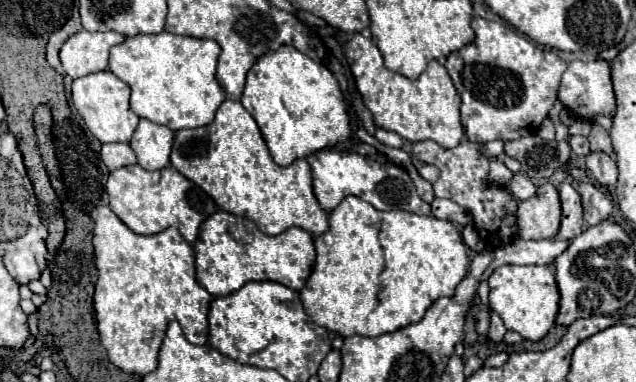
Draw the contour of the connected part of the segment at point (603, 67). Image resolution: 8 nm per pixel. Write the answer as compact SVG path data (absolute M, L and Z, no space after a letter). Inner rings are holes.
M594 58L590 62L572 60L568 64L568 70L562 76L558 100L578 120L594 122L596 116L608 116L608 118L612 118L616 114L616 100L614 100L614 90L612 90L610 64L606 60L602 60L602 58Z

